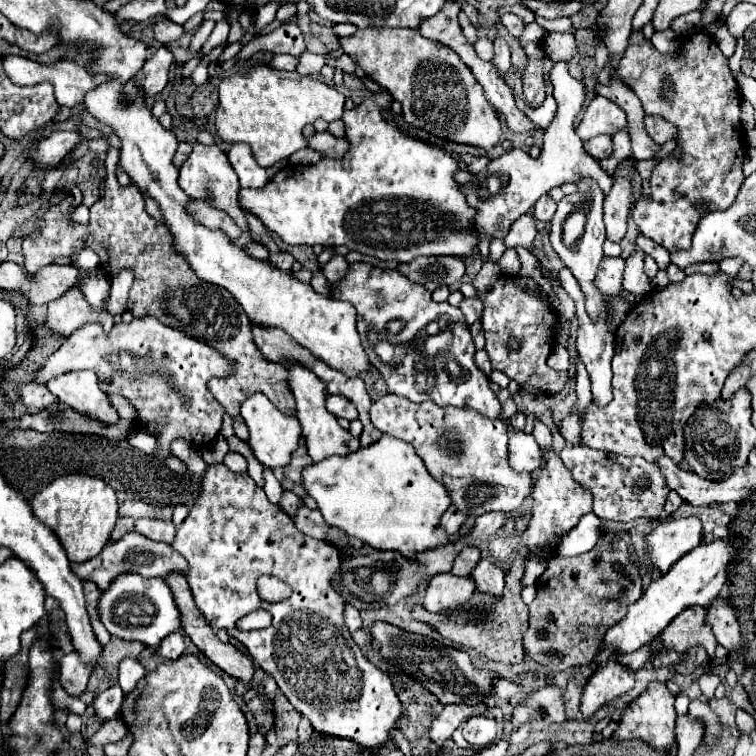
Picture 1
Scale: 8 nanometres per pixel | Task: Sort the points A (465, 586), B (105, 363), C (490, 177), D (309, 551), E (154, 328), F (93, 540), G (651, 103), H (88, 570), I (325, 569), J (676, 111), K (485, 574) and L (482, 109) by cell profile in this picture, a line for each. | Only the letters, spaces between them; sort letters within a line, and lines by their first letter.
A
B E
C
D I
F
G J
H
K
L

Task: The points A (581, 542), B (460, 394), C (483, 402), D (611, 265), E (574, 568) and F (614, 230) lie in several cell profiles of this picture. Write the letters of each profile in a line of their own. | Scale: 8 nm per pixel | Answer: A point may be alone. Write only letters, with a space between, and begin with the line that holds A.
A
B C
D
E
F

